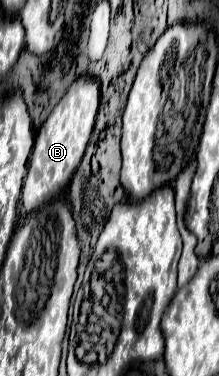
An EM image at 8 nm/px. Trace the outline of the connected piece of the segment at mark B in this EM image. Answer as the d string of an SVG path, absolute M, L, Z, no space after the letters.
M79 77L63 95L63 99L55 105L47 121L41 125L35 137L33 153L29 157L29 171L21 190L21 217L26 218L37 211L41 205L45 205L49 199L55 199L67 187L69 179L73 177L73 171L79 167L83 153L87 149L95 125L97 107L99 107L99 83L87 77Z

